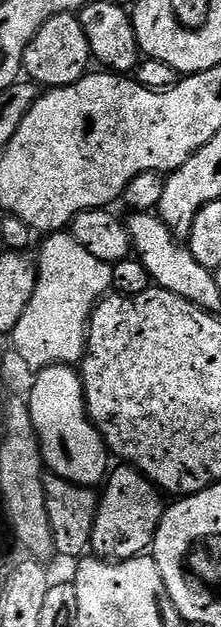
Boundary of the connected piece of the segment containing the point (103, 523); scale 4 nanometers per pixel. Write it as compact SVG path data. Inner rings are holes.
M134 467L119 468L123 469L110 470L99 493L91 536L90 552L109 561L128 561L130 557L146 554L152 548L155 532L165 512L164 494L149 478Z

